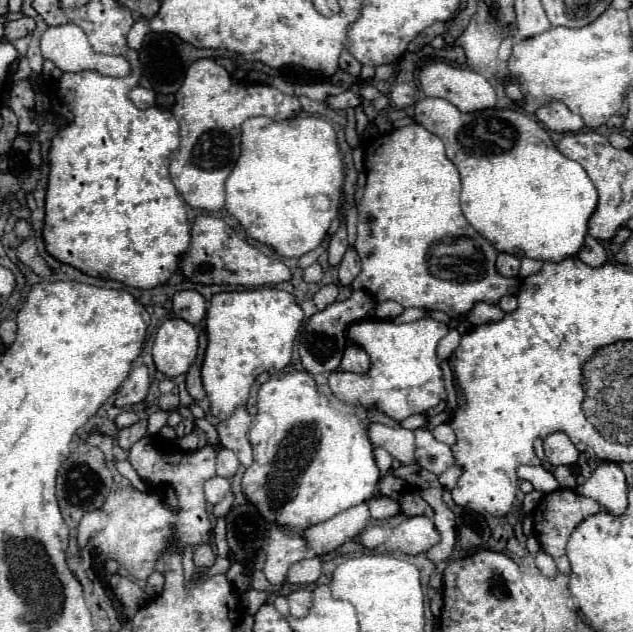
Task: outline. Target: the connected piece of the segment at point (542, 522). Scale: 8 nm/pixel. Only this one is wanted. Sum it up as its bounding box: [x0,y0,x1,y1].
[534,490,600,574]

